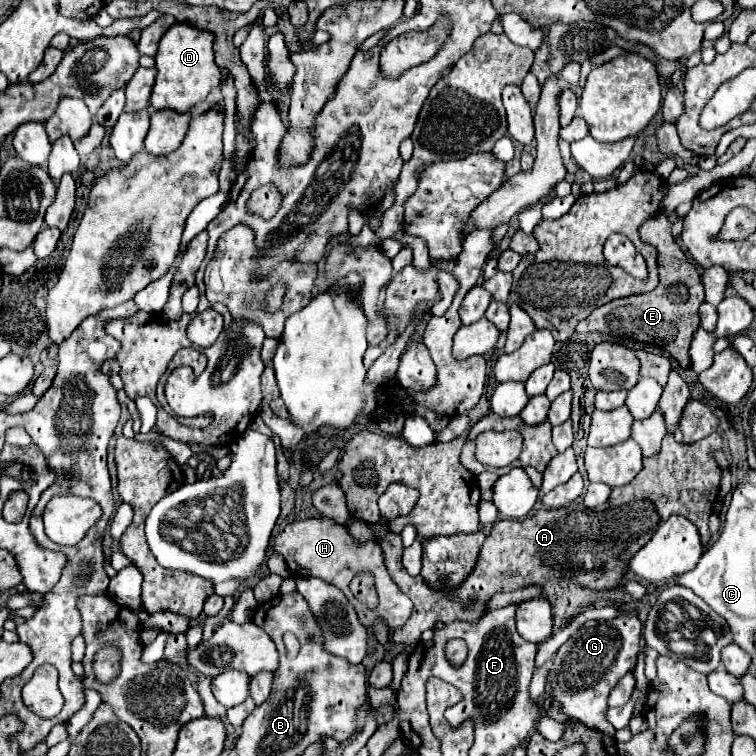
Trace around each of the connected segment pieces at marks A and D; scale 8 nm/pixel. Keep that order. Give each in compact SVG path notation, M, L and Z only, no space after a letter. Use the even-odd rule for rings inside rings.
M667 434L661 450L653 458L643 458L643 470L629 484L611 490L609 500L595 510L585 508L581 502L573 502L563 508L539 510L525 520L495 522L473 572L451 592L431 588L423 576L409 576L402 564L404 546L401 536L389 532L379 540L387 572L415 604L405 626L393 632L393 640L397 644L421 642L421 634L427 628L433 628L439 620L445 624L453 620L475 624L487 612L487 602L493 594L515 592L547 580L573 580L589 590L617 588L627 574L633 552L637 552L637 548L641 548L641 544L645 544L657 530L657 524L671 514L689 518L699 528L703 544L707 546L711 540L707 520L713 512L721 480L721 468L713 452L721 448L723 442L719 434L711 434L709 438L687 446L675 442L673 436ZM471 594L477 594L477 604L473 606L473 612L463 612Z
M189 22L173 24L159 42L159 52L155 56L157 78L151 94L151 106L155 110L175 110L189 112L199 102L207 98L207 94L221 84L221 72L213 58L213 40L215 34L195 28Z

